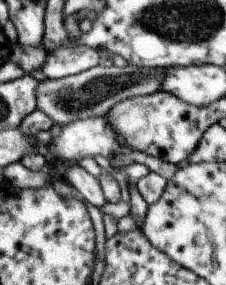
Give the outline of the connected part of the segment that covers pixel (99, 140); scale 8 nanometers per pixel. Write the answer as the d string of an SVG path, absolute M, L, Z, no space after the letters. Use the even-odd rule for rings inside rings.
M104 116L76 120L61 127L60 135L52 139L50 150L56 151L66 162L76 161L93 155L102 155L107 159L125 148L117 142L114 132Z

